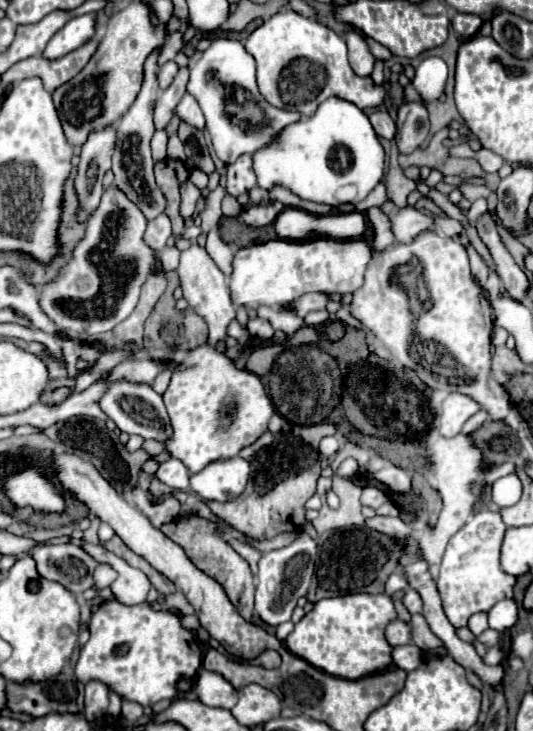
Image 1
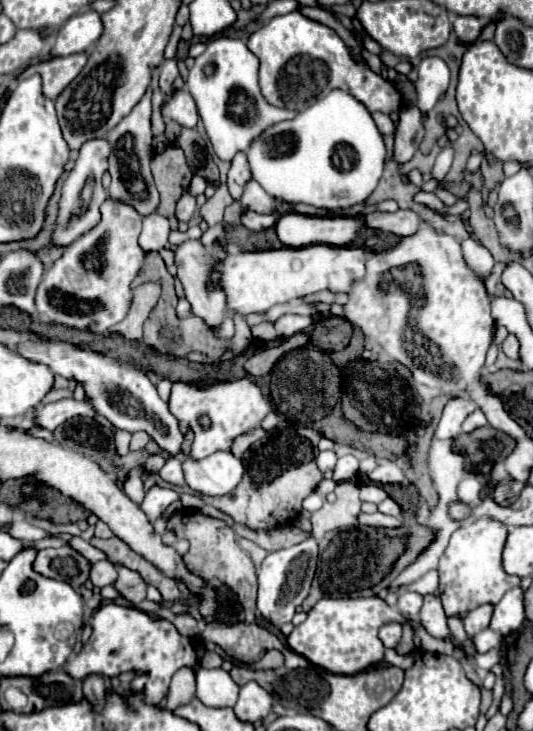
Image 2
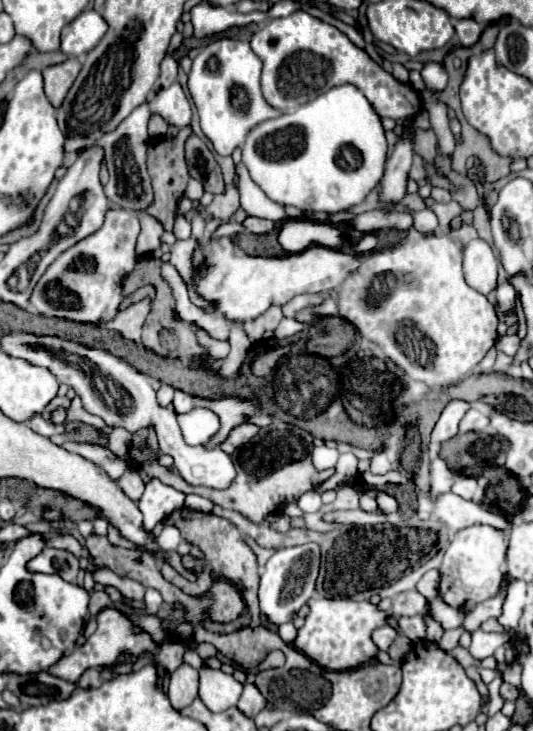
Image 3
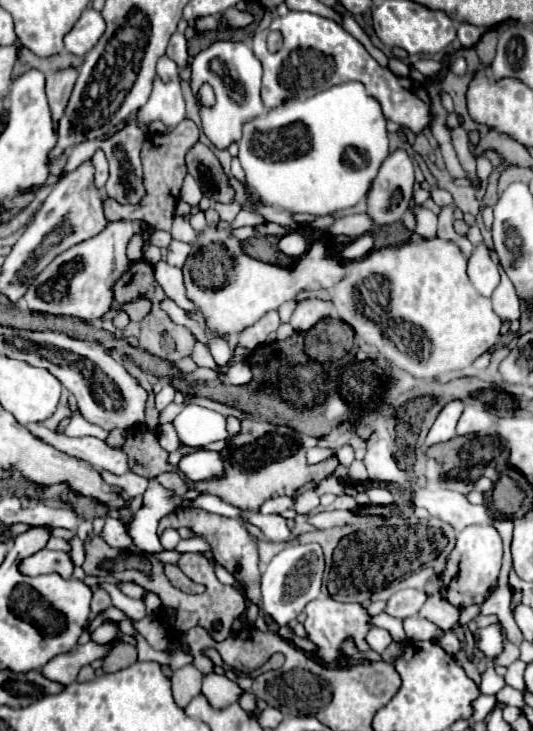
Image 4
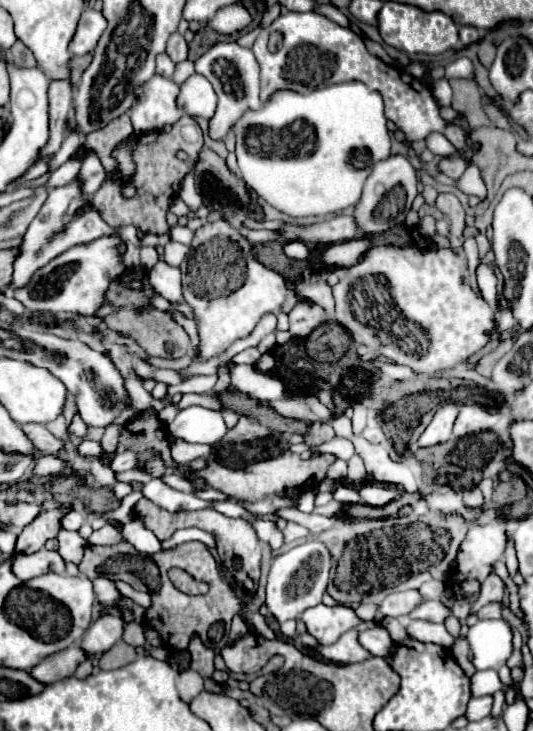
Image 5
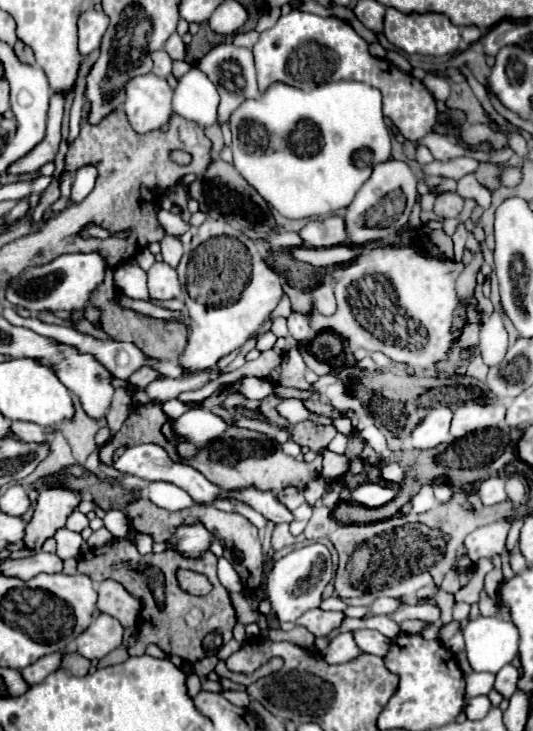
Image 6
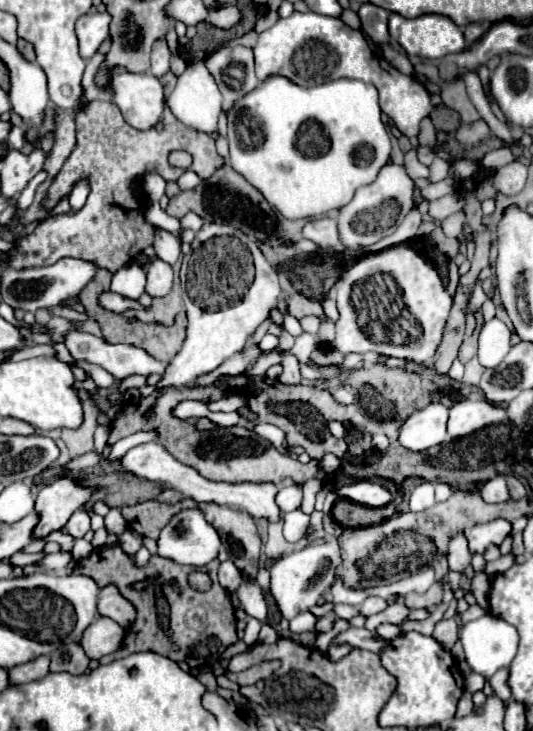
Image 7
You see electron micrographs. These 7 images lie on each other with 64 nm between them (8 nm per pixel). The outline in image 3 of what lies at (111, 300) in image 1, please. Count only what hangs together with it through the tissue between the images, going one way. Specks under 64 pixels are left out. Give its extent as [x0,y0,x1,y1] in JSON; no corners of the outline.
[30,208,138,324]

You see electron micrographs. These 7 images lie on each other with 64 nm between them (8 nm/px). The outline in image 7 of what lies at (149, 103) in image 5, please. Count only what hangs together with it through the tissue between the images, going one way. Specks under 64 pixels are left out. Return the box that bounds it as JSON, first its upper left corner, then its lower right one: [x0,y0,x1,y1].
[104,66,164,130]

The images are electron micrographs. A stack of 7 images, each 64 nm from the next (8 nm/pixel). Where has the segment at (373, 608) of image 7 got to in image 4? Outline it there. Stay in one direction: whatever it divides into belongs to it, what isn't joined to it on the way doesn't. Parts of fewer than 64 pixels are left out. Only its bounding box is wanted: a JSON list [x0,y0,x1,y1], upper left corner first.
[384,590,426,618]

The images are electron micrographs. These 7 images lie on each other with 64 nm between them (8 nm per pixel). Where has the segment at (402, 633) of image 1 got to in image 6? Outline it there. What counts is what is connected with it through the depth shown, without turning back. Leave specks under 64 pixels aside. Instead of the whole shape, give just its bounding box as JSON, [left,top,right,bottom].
[352,630,390,656]

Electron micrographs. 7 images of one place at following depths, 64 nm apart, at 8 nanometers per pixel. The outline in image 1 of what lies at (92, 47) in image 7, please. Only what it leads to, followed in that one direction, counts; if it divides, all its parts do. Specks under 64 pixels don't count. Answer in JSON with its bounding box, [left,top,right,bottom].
[44,14,96,60]

